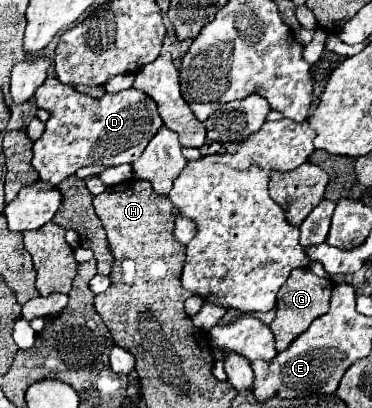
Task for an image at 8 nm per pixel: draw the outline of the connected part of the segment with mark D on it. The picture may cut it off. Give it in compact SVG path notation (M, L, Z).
M48 76L36 90L34 100L38 108L52 112L52 116L46 122L42 138L34 142L32 166L40 174L40 180L50 182L52 186L58 186L82 166L134 164L162 126L156 102L136 88L92 98L90 94L80 94L72 86L58 82L58 78Z

